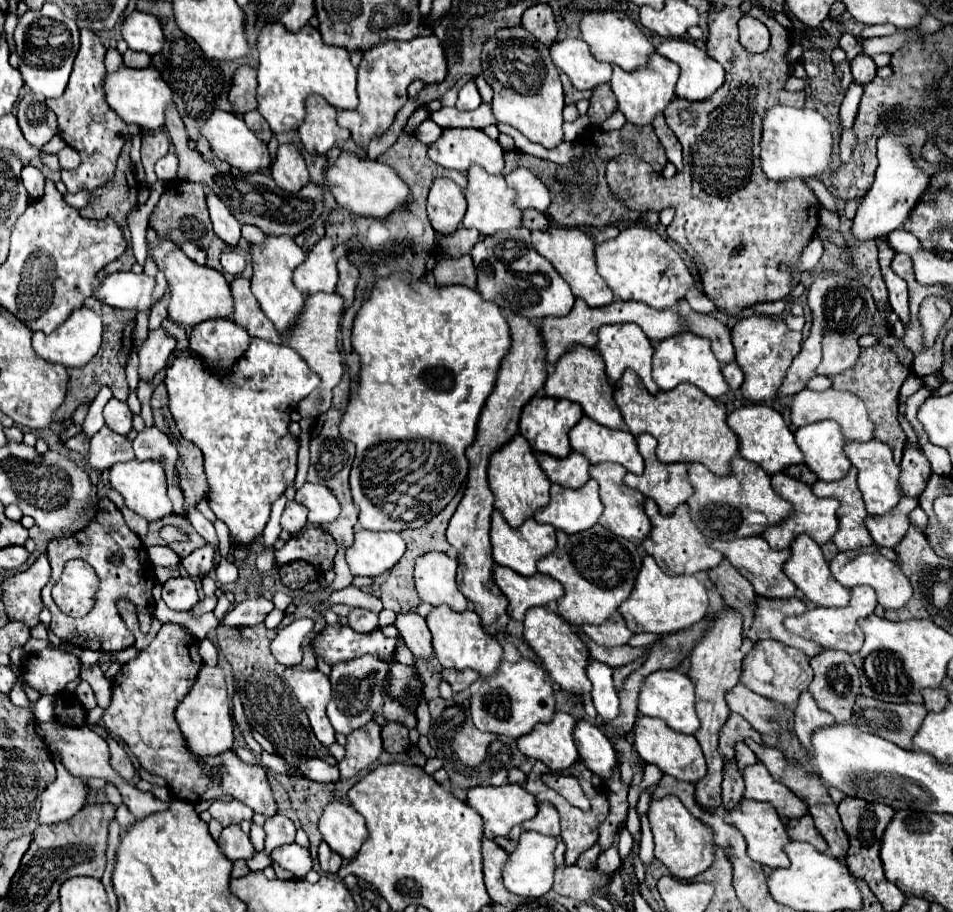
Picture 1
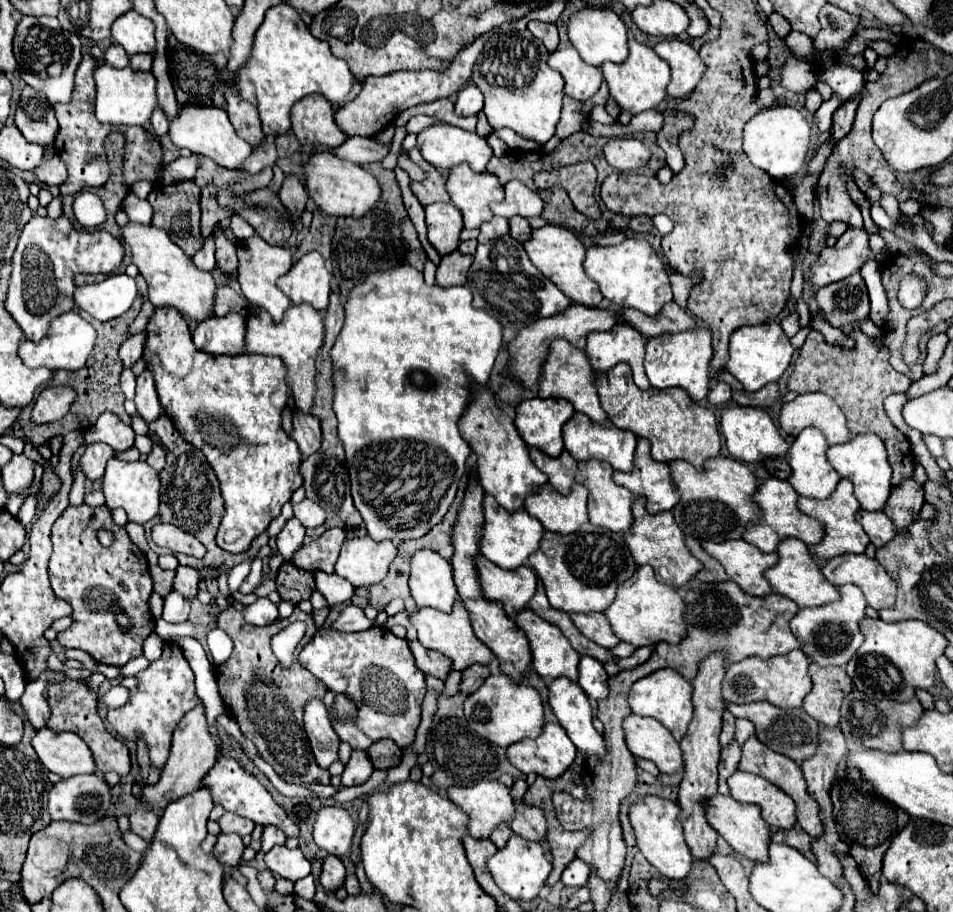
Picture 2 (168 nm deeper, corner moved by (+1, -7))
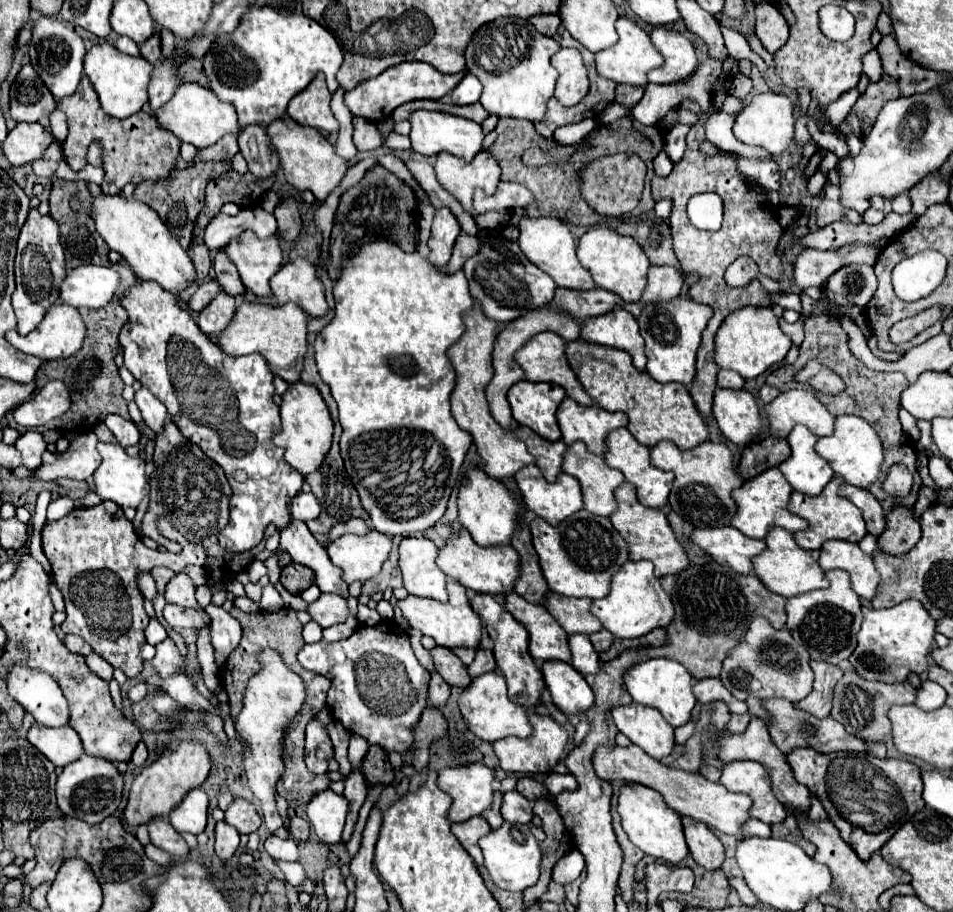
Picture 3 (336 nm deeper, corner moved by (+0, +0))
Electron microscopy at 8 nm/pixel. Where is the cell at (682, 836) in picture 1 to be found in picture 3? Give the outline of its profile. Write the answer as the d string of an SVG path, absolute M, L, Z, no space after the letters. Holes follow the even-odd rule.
M641 783L625 785L619 795L619 815L623 819L623 831L629 835L631 843L635 843L645 855L661 859L669 865L677 865L689 855L689 847L685 843L681 827L681 815L675 813L655 789Z

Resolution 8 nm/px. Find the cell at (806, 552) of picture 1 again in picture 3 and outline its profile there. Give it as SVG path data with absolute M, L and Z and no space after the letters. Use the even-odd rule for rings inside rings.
M777 527L775 531L771 531L765 537L765 543L767 543L767 549L759 557L755 557L753 565L755 565L755 573L759 575L759 579L763 583L767 583L767 587L773 593L779 593L783 597L797 597L807 591L829 587L829 581L827 581L823 569L819 567L819 563L805 549L801 549L795 543L795 537L791 531Z

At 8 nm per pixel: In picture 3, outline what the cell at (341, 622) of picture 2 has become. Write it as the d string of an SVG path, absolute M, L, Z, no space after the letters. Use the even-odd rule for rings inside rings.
M321 595L315 603L307 605L307 611L313 621L317 621L321 627L331 627L335 623L345 623L349 617L347 599L339 595Z

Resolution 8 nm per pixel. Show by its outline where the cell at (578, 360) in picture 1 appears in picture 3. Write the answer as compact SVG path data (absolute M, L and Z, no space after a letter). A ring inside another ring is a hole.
M551 331L545 333L537 333L535 337L531 337L531 341L527 345L523 345L523 349L517 351L515 359L517 363L525 369L525 379L533 381L533 383L553 383L553 385L561 385L567 395L577 401L579 405L593 405L593 399L587 395L587 391L583 389L583 385L579 383L579 379L575 377L575 371L571 369L567 355L565 355L565 341Z

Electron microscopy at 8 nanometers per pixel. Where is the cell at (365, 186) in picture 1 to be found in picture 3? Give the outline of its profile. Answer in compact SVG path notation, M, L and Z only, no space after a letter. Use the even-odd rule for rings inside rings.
M273 121L267 125L267 133L271 137L273 147L279 153L281 167L285 169L285 179L291 183L297 191L311 191L317 201L325 201L327 195L333 193L333 189L343 181L343 177L349 171L349 161L339 157L335 153L335 147L313 127L301 127L293 121Z

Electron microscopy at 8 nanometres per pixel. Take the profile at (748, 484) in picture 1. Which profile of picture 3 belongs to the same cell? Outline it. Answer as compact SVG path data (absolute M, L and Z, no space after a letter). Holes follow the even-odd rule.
M661 441L651 449L651 459L657 469L675 473L669 505L679 517L689 521L695 529L731 525L731 517L737 513L731 491L743 485L743 477L739 477L733 453L727 445L705 441L703 445L697 445L697 449L679 451L675 443Z

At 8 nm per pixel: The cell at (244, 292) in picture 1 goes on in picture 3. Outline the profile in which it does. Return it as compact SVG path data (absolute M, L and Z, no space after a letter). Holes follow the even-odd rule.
M213 279L213 281L205 281L205 283L201 283L199 289L195 291L195 295L193 295L191 301L189 301L189 309L201 313L201 311L213 301L213 297L219 295L219 293L223 293L223 287L221 287L215 279Z

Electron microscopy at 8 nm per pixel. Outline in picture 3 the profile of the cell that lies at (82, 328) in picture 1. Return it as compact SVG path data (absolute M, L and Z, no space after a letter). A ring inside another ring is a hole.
M55 303L49 311L47 311L47 317L43 319L43 323L33 329L29 335L21 337L17 331L9 331L7 333L7 341L27 353L27 355L33 355L33 357L39 357L43 361L49 361L49 359L67 359L67 357L73 357L81 347L83 347L83 339L85 339L85 321L81 319L79 311L71 305L65 305L65 303Z

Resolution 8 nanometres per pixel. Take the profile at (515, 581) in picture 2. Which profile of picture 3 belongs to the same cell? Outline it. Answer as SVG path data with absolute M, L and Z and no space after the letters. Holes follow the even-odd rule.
M461 529L447 539L447 545L439 551L437 565L443 569L445 575L459 579L463 587L469 587L477 593L493 593L493 595L497 593L509 595L515 589L515 583L521 575L519 553L511 545L503 549L483 549L473 541L467 529Z

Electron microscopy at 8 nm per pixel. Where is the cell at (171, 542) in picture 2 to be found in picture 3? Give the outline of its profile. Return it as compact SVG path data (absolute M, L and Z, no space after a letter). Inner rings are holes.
M103 501L87 509L73 509L57 521L45 521L41 529L43 553L51 565L53 583L65 599L67 619L63 621L61 631L83 637L97 655L113 667L123 669L127 677L135 677L143 669L139 649L145 643L143 631L149 623L149 615L143 609L143 595L137 585L139 573L157 566L179 573L189 565L207 565L207 551L203 545L187 541L163 517L157 521L157 527L163 537L177 542L183 551L175 555L145 547L133 529L133 523L125 519L121 507L113 501Z

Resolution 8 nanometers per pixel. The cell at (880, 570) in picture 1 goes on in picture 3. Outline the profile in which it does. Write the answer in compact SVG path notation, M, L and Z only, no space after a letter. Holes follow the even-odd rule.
M827 541L821 547L819 565L825 571L833 569L847 571L851 575L851 585L861 599L875 597L881 577L873 565L873 557L863 553L859 545L847 541Z

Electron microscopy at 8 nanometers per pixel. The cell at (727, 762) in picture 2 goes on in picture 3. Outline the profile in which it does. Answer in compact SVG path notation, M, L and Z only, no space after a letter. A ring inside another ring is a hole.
M731 715L731 721L727 725L729 733L743 733L743 729L747 727L751 715Z

